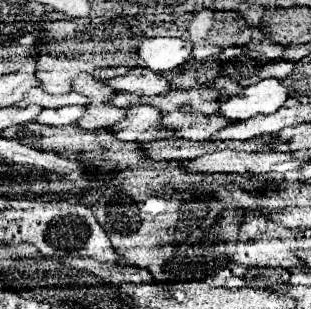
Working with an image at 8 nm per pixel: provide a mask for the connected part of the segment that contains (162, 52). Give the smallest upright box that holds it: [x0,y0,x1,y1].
[137,38,193,72]

